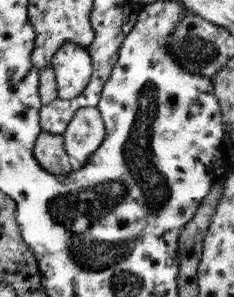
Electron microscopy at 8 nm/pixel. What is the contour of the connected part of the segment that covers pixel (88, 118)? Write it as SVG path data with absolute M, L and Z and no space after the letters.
M98 107L80 109L64 131L63 139L72 170L81 169L104 142L105 125Z

